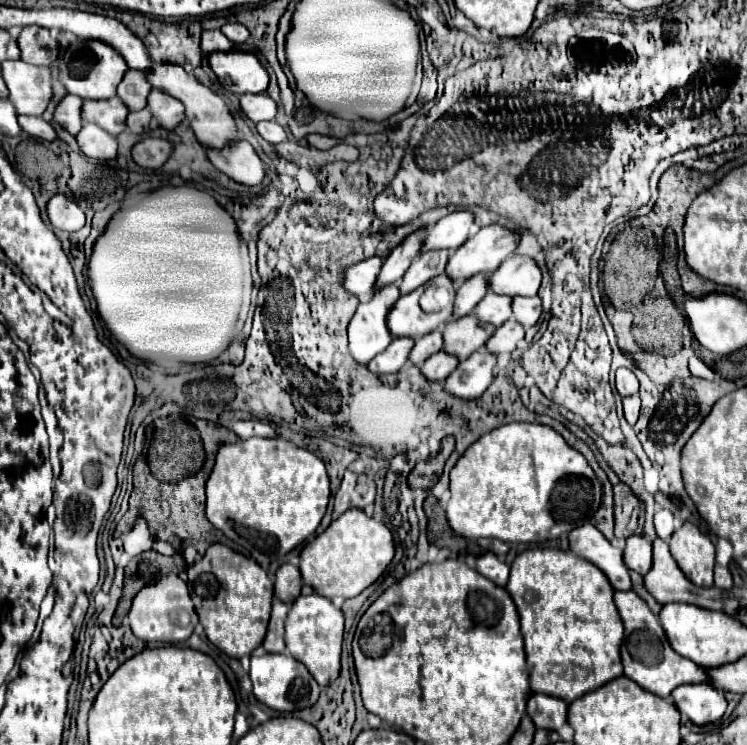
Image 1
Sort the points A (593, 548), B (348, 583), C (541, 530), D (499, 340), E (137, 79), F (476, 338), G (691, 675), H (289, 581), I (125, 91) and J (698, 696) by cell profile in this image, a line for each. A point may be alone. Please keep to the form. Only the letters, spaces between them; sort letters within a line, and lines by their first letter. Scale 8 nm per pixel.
A
B
C
D
E I
F
G
H
J

